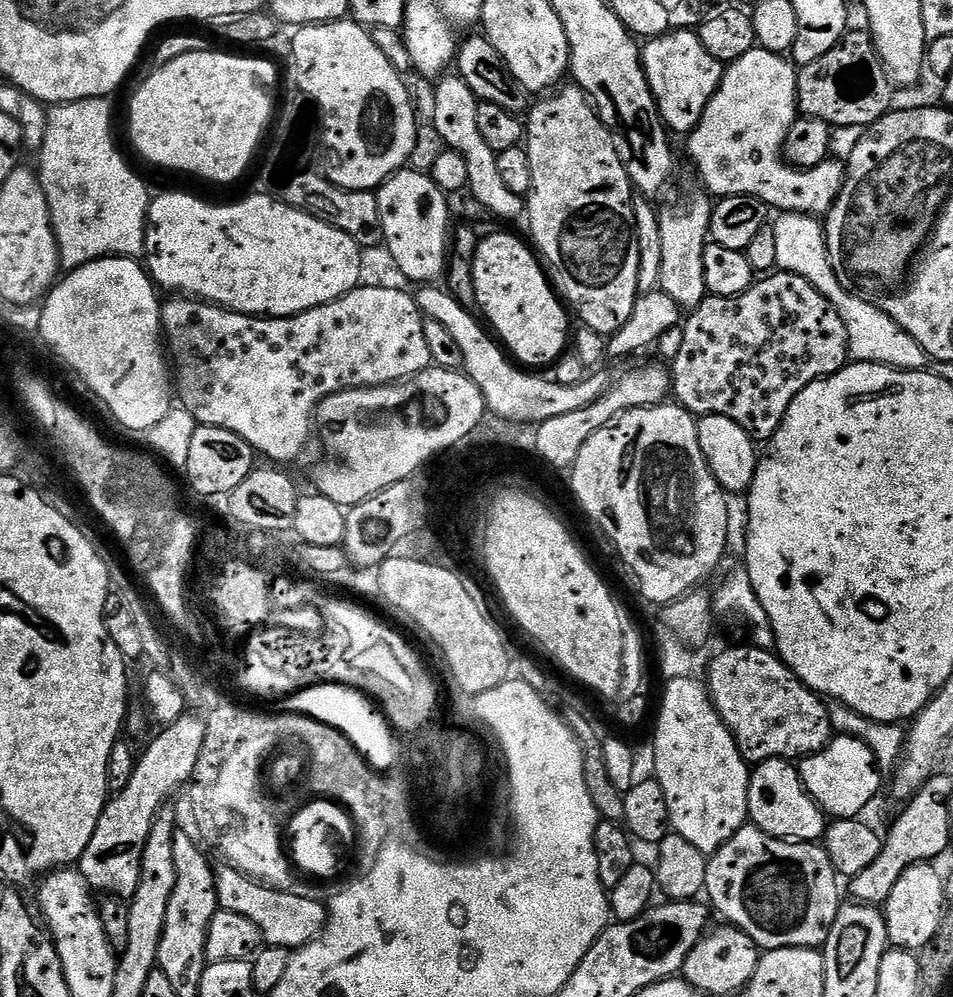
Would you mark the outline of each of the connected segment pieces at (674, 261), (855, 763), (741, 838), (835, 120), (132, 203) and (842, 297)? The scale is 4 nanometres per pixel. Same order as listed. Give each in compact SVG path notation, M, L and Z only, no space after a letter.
M707 191L692 192L685 200L669 206L659 213L660 233L662 234L662 274L659 291L670 294L682 310L697 308L704 297L709 295L706 286L706 266L704 251L710 242L712 210L714 200Z
M833 735L821 752L805 756L799 761L800 777L825 817L837 820L854 820L880 792L882 773L876 767L876 758L870 746L857 736Z
M745 826L738 829L730 842L708 856L704 892L707 903L715 911L717 908L722 915L728 916L727 923L743 930L761 950L819 949L828 941L832 923L842 903L839 882L836 868L819 843L779 840L760 828Z
M867 30L849 31L830 54L803 65L796 74L796 106L807 119L821 120L833 129L867 129L893 107L894 85Z
M108 98L99 100L79 100L69 104L57 104L49 111L48 125L46 126L46 138L38 150L40 156L40 168L38 175L40 185L44 188L46 202L50 206L50 218L52 219L52 229L56 232L56 245L60 248L60 262L65 269L81 268L83 264L89 264L95 260L102 260L105 256L126 256L129 258L140 258L145 255L146 249L144 239L148 233L148 206L150 195L148 188L132 173L130 165L124 161L122 153L116 149L116 144L112 141L112 103Z
M785 212L777 217L777 220L774 220L774 243L777 245L774 250L778 253L776 268L781 272L793 272L806 278L806 282L810 282L810 286L814 286L814 290L818 290L820 296L827 298L836 307L838 314L842 314L842 322L846 322L848 350L851 359L865 364L887 364L889 368L927 369L930 358L924 353L922 346L918 346L918 342L914 342L914 338L910 338L910 334L906 330L902 330L902 326L898 326L898 322L894 322L894 318L890 318L885 312L878 310L878 306L868 304L852 292L847 292L842 286L842 282L838 282L838 274L834 274L834 266L828 257L825 225L817 217L809 216L806 212Z

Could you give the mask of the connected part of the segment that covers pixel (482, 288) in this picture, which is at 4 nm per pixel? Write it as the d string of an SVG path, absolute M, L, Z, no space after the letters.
M496 232L493 236L485 235L481 239L474 258L476 308L484 311L483 319L490 325L499 343L521 365L540 370L543 364L554 363L567 344L569 347L569 313L557 289L550 283L537 253L525 244L508 232Z

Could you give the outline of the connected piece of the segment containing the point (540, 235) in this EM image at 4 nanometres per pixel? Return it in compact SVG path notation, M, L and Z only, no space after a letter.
M561 87L537 99L540 101L537 104L535 101L526 113L526 147L532 179L532 188L526 197L526 221L532 227L531 243L538 249L546 264L548 259L547 267L556 271L551 273L550 280L558 289L559 295L567 301L570 308L572 303L571 311L580 315L579 323L583 327L608 338L613 332L626 326L626 318L630 318L640 292L640 255L636 237L636 215L632 209L634 189L624 159L616 149L614 133L600 121L591 100L579 87L571 87Z

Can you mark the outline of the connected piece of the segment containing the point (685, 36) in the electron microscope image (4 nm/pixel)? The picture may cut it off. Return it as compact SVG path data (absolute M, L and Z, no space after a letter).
M673 30L665 36L653 36L642 48L648 85L656 99L660 117L664 120L664 127L672 134L693 132L698 122L702 122L702 114L706 114L706 106L710 106L710 98L714 98L725 69L722 61L714 58L714 54L702 46L695 31L680 31L684 30Z

